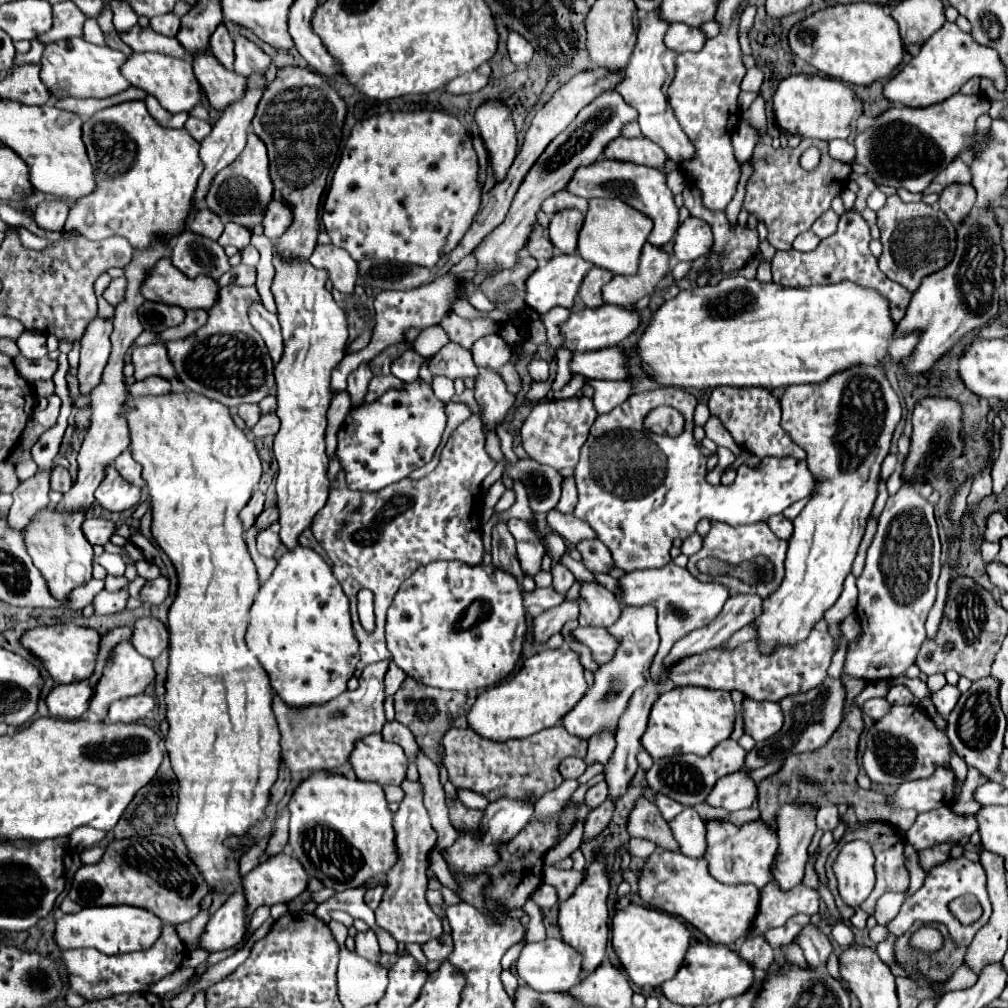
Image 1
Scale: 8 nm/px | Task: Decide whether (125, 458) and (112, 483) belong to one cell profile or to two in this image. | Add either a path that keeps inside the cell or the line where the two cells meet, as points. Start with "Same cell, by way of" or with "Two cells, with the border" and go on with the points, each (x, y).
Two cells, with the border (114, 464), (118, 473), (128, 483), (142, 489)

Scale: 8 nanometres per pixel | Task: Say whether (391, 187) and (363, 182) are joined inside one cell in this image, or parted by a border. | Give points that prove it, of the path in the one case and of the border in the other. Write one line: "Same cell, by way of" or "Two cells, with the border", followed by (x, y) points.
Same cell, by way of (377, 184)

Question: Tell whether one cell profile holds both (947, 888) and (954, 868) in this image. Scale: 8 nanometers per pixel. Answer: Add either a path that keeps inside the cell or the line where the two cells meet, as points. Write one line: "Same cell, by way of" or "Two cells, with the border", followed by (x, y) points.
Same cell, by way of (951, 878)

